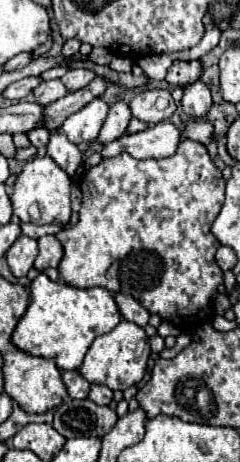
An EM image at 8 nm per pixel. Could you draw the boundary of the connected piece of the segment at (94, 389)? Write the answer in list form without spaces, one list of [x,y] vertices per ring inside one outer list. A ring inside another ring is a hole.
[[[91,385],[89,399],[99,405],[109,405],[113,401],[113,391],[107,385]]]

